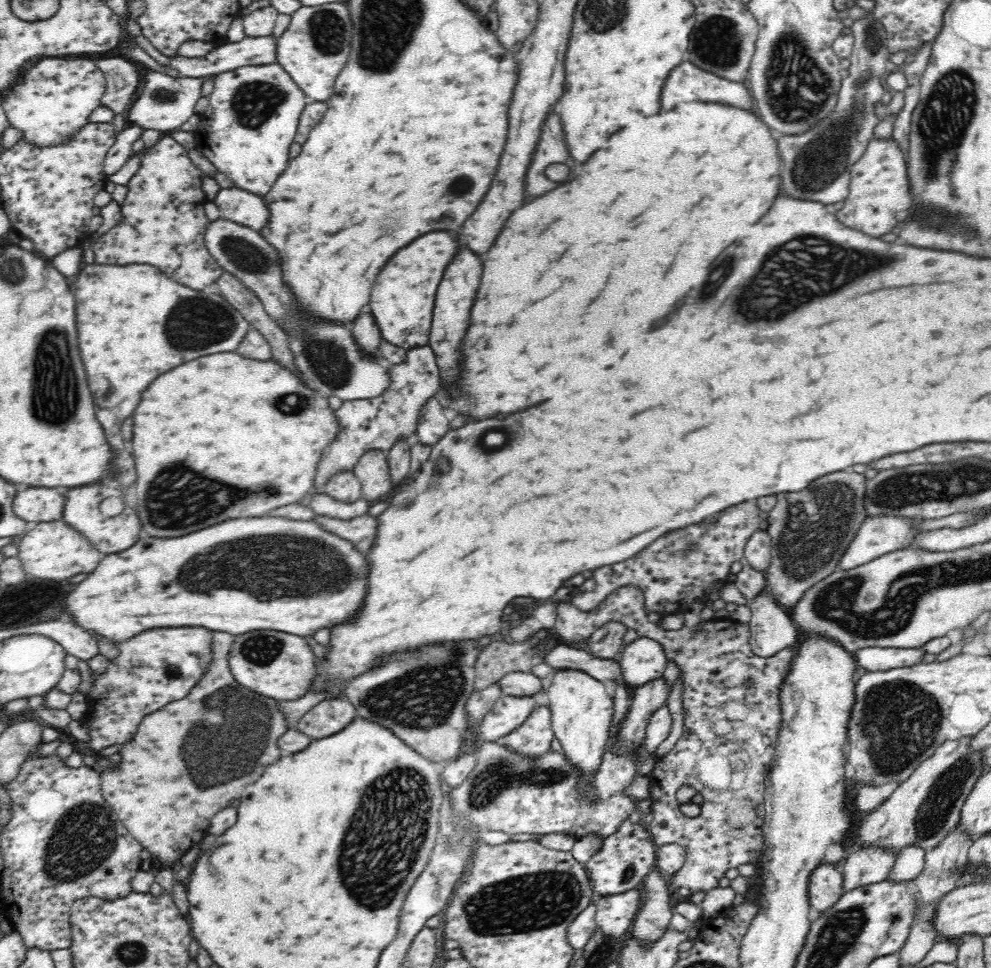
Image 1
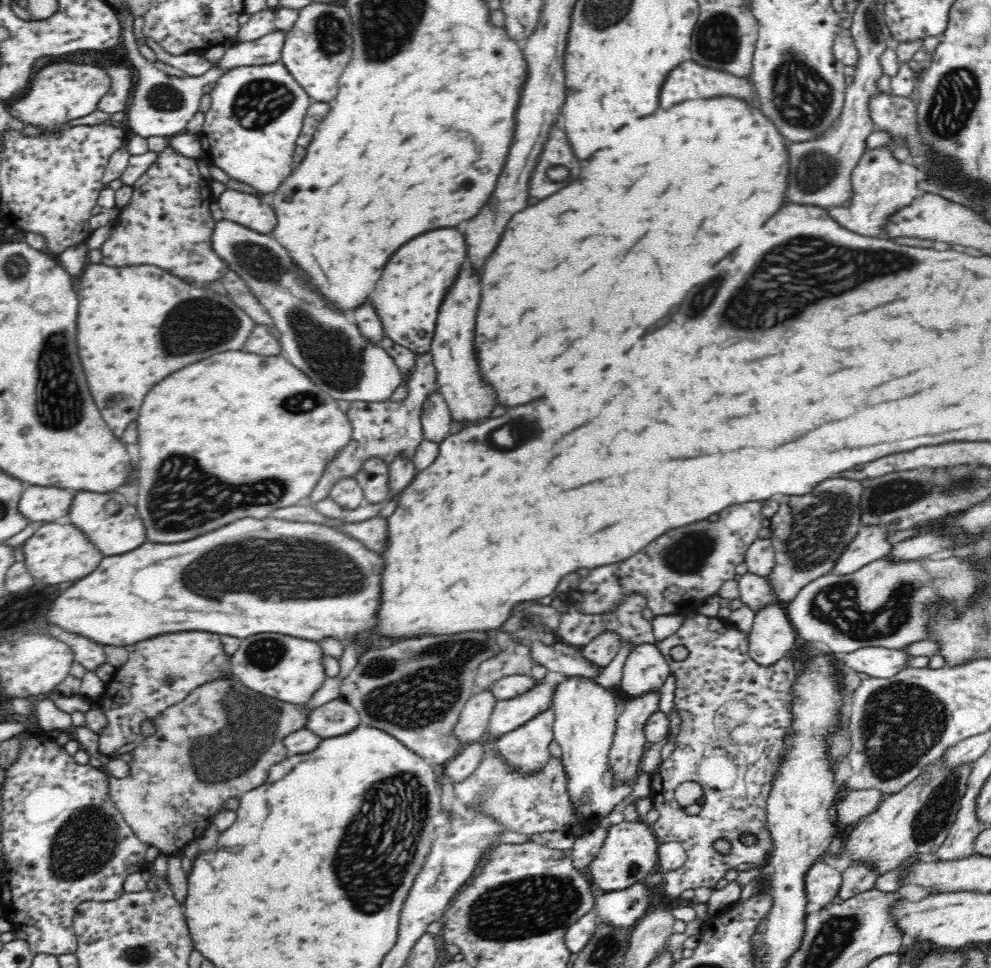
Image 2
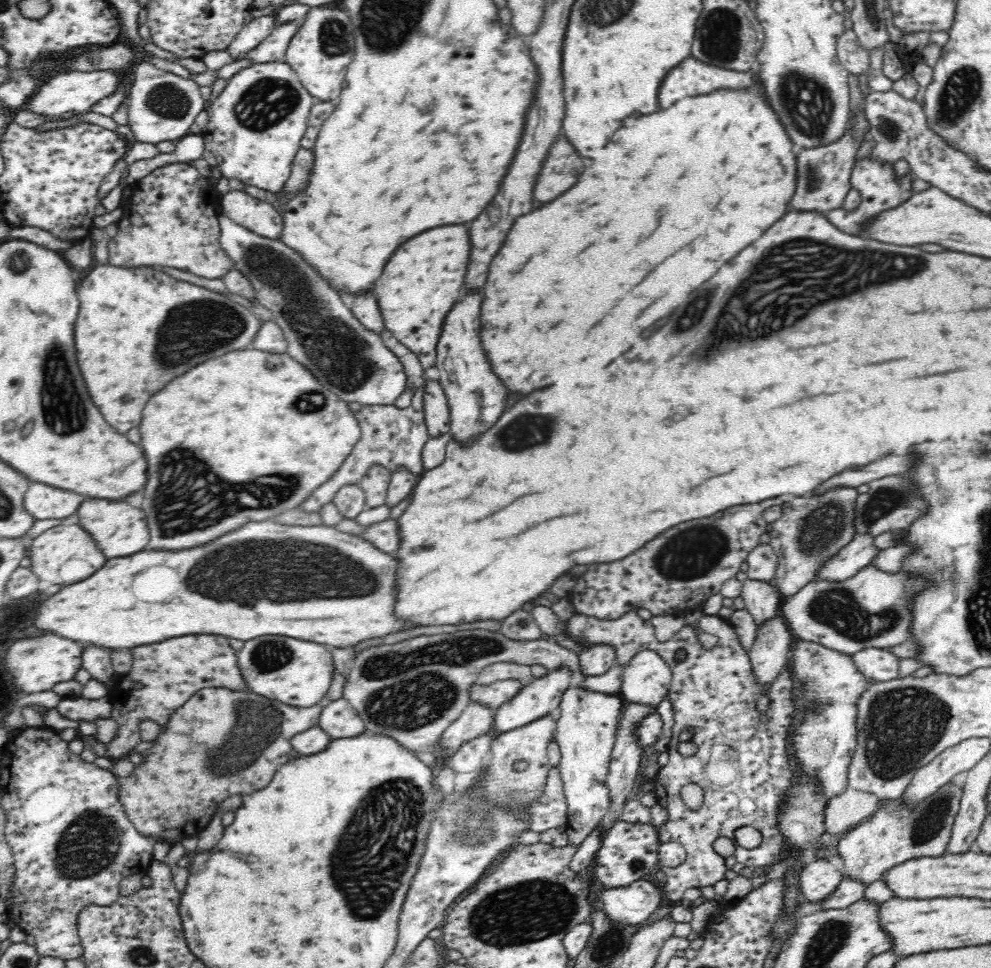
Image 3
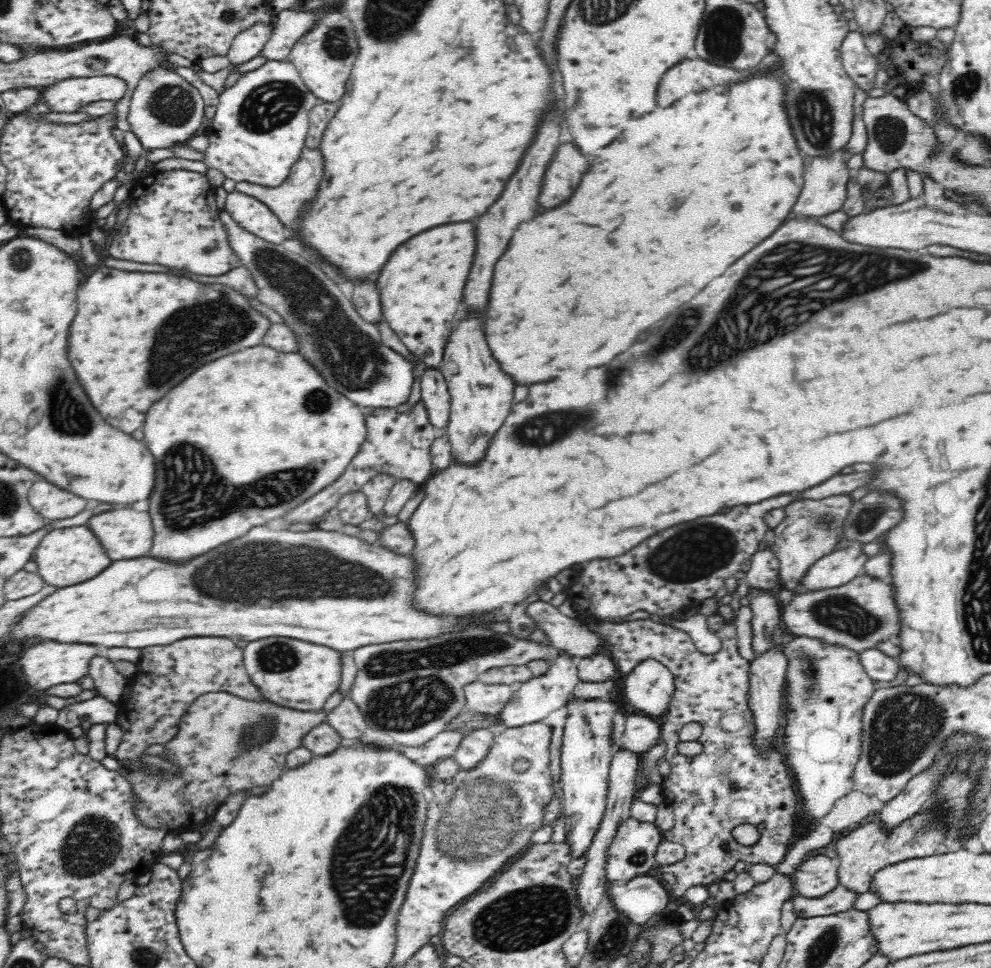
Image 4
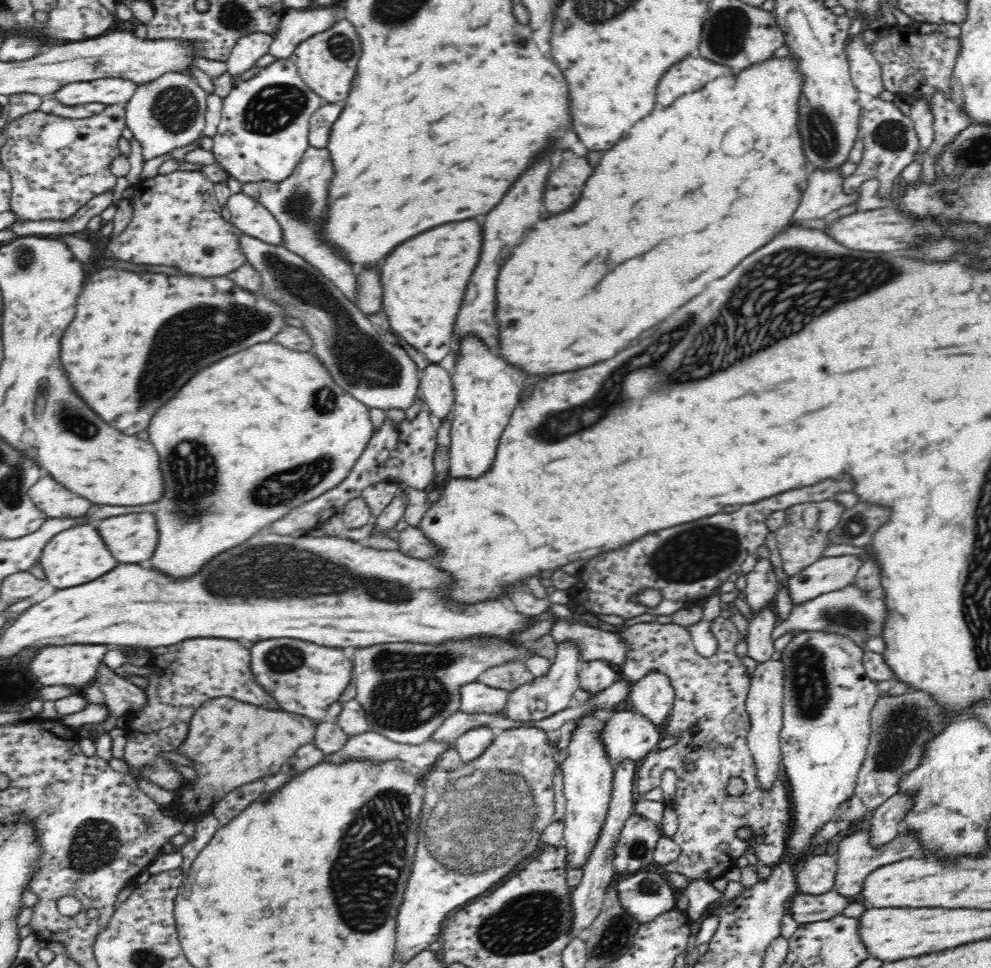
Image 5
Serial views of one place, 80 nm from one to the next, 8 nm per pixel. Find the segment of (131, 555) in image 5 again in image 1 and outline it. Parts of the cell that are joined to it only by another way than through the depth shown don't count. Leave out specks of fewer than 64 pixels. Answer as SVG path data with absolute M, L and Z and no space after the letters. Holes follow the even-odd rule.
M108 483L84 485L66 490L63 518L72 528L81 532L103 555L116 554L130 548L140 538L142 529L137 509L126 505L117 516L104 516L100 511L100 504L106 498L123 498L120 490Z

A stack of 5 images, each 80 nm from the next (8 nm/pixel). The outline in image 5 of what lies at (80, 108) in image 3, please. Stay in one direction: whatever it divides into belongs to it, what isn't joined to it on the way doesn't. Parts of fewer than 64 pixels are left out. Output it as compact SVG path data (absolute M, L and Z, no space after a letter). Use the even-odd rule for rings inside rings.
M105 78L91 81L76 81L64 85L52 96L68 107L80 104L102 103L103 105L126 104L135 95L138 84L124 78Z

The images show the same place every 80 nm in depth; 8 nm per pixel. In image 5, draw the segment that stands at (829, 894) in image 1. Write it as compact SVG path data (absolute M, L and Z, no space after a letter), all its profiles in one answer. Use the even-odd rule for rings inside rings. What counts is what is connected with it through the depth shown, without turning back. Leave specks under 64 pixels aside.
M827 854L809 855L795 866L797 890L806 894L824 894L834 886L837 860Z

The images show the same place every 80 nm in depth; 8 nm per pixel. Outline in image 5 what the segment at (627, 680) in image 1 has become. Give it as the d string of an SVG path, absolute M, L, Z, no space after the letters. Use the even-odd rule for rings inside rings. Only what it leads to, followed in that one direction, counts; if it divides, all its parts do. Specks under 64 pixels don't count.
M648 673L642 680L633 681L629 692L630 700L632 700L630 706L656 725L661 734L665 733L669 714L673 707L674 696L674 689L670 685L670 679L664 673Z

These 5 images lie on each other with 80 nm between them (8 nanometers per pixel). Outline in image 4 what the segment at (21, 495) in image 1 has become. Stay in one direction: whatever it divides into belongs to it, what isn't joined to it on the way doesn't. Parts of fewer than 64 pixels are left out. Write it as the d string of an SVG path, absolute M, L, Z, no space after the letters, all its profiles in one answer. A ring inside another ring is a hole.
M40 478L29 488L28 500L34 510L50 521L72 518L92 504L44 478Z

